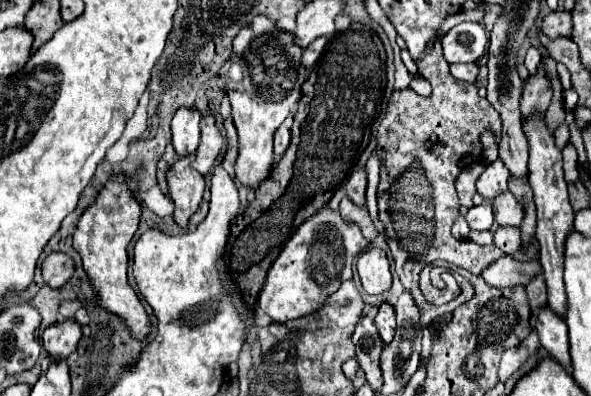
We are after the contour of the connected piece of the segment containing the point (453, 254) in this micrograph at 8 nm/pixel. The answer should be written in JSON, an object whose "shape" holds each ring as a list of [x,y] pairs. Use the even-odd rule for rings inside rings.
{"shape":[[[436,41],[434,49],[420,59],[420,73],[432,85],[430,97],[420,97],[416,91],[394,91],[388,103],[388,113],[378,127],[378,155],[382,159],[378,185],[378,213],[386,225],[386,241],[396,261],[396,273],[406,291],[416,297],[422,311],[422,327],[436,317],[454,311],[448,305],[428,305],[418,287],[418,275],[428,263],[444,259],[472,274],[480,275],[490,263],[504,257],[494,243],[478,245],[468,239],[454,239],[450,227],[460,215],[454,181],[466,167],[466,159],[482,159],[480,135],[484,129],[502,131],[496,109],[478,95],[476,83],[466,83],[450,75],[448,61],[442,55],[442,45]]]}

